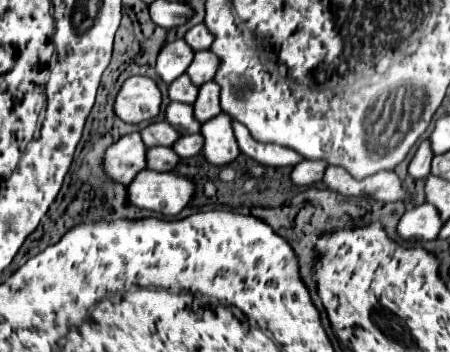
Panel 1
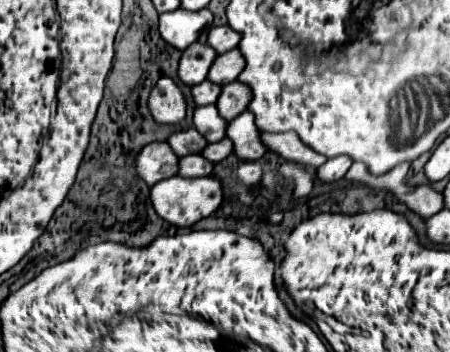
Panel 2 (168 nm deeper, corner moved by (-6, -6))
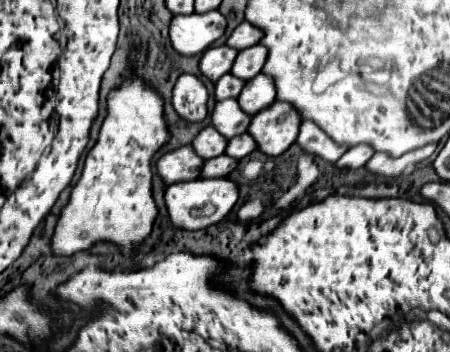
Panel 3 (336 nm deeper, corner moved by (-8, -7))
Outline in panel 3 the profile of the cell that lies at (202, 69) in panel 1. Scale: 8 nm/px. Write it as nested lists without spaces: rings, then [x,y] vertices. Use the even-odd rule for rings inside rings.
[[[262,44],[250,46],[238,54],[238,58],[232,66],[232,74],[242,80],[250,80],[262,72],[266,58],[268,58],[268,48],[264,48]]]

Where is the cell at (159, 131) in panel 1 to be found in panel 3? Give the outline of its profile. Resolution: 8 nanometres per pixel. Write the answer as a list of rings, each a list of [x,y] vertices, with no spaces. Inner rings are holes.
[[[208,126],[194,138],[192,146],[204,160],[210,160],[210,158],[216,158],[216,156],[224,154],[224,148],[228,146],[228,140],[224,136],[220,136],[220,132],[216,132],[216,128]]]

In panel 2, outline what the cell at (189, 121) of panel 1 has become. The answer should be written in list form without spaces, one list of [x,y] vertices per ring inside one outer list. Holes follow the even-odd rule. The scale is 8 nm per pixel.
[[[206,105],[206,107],[196,107],[194,109],[194,117],[192,117],[194,129],[208,141],[220,141],[224,139],[224,131],[226,131],[226,121],[218,115],[216,105]]]

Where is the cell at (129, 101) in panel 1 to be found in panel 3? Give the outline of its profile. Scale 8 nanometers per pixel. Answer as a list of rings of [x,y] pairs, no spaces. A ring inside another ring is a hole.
[[[182,74],[174,86],[172,104],[188,122],[202,122],[208,114],[208,88],[194,74]]]

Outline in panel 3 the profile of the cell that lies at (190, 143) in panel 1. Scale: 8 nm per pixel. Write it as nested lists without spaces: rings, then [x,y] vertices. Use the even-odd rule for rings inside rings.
[[[244,132],[244,134],[240,134],[240,136],[236,136],[236,138],[232,138],[228,142],[226,154],[232,156],[232,158],[236,158],[236,160],[242,160],[244,156],[252,154],[256,150],[256,146],[258,146],[256,140],[252,140],[252,136],[248,132]]]

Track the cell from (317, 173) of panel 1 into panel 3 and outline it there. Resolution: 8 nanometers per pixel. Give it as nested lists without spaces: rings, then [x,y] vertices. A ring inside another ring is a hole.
[[[358,144],[358,146],[352,146],[338,162],[336,166],[338,168],[362,168],[370,158],[372,158],[372,148],[368,148],[368,144]]]

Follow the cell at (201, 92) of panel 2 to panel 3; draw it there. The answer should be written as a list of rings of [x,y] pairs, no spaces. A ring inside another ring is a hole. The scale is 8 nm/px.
[[[224,74],[220,78],[220,82],[216,82],[216,100],[226,100],[226,98],[236,98],[238,92],[244,88],[244,80],[236,78],[236,76],[230,76],[230,74]]]

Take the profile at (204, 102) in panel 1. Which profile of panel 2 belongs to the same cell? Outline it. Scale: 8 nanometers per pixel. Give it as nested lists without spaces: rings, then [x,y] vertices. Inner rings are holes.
[[[228,83],[222,87],[222,93],[218,97],[218,113],[222,115],[222,119],[232,121],[234,117],[238,117],[242,111],[246,111],[246,105],[250,101],[250,91],[248,87],[244,87],[242,83]]]

